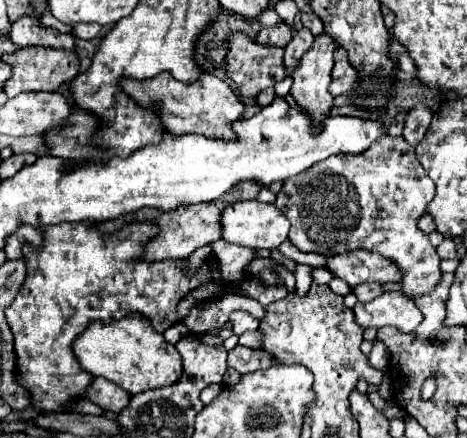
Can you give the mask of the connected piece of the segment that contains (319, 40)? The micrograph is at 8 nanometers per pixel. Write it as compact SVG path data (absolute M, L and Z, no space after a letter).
M322 32L320 36L314 38L314 46L300 58L300 64L298 64L296 70L292 72L294 84L292 84L290 94L292 94L292 98L298 102L298 106L304 108L306 114L308 114L316 124L322 122L322 120L328 116L328 112L330 112L330 108L332 108L332 102L334 102L334 98L332 98L330 92L328 92L328 84L330 84L330 72L332 72L332 64L334 64L334 50L336 50L336 46L338 46L338 44L336 44L326 32Z

